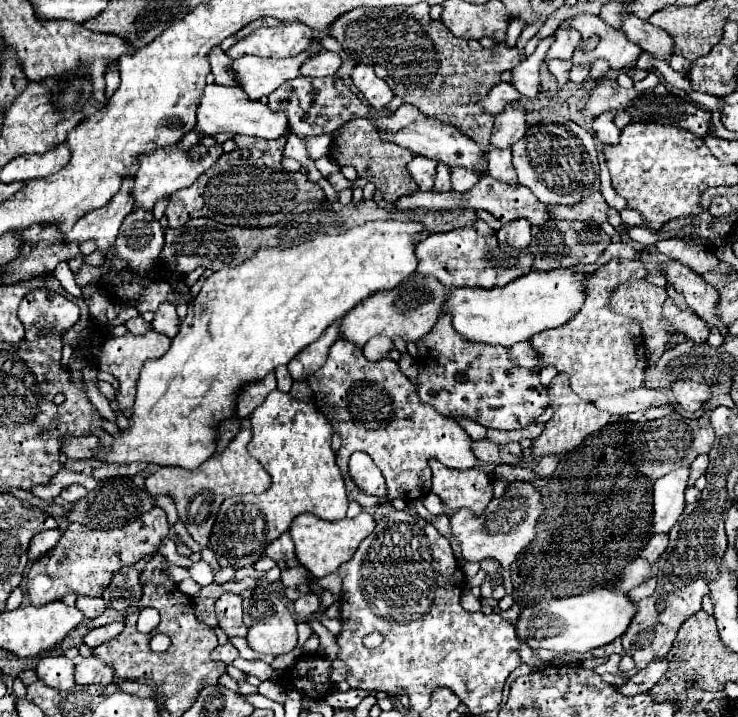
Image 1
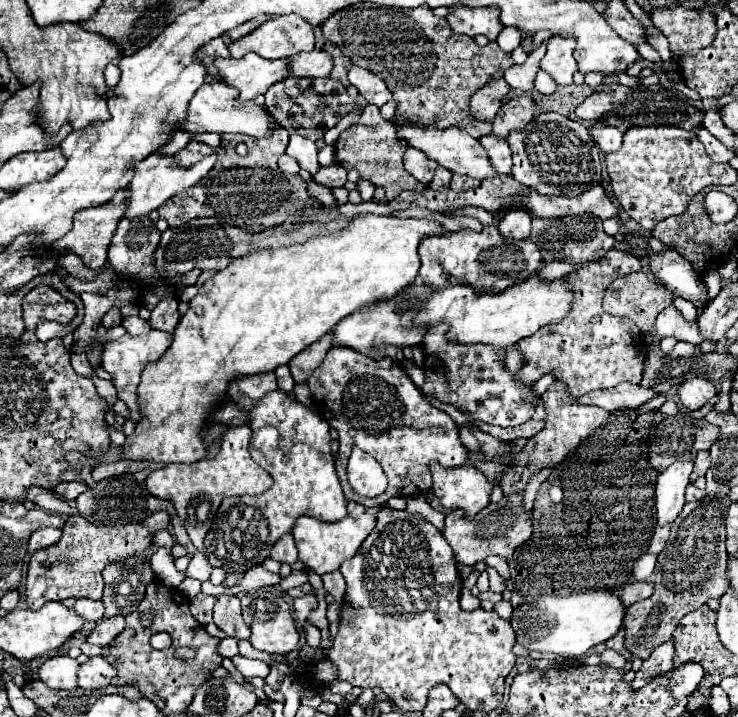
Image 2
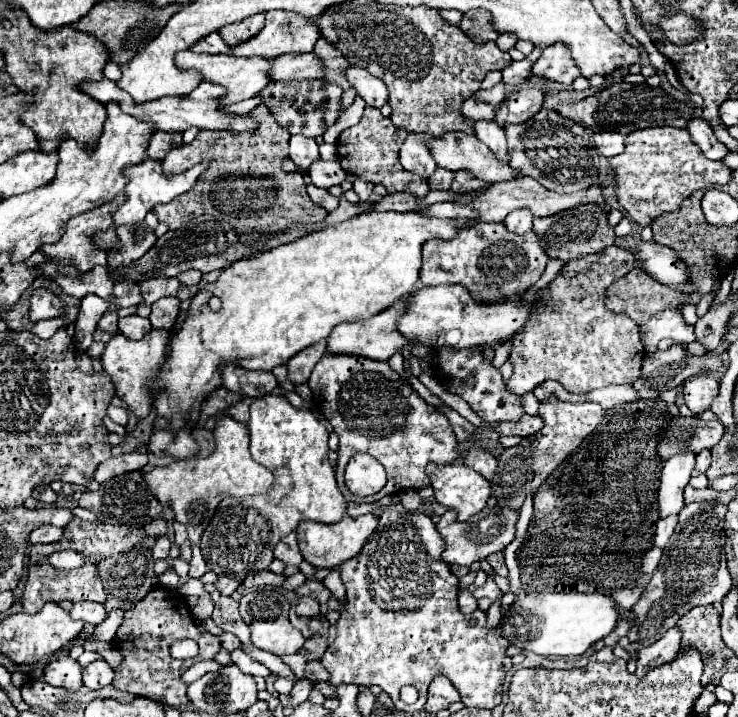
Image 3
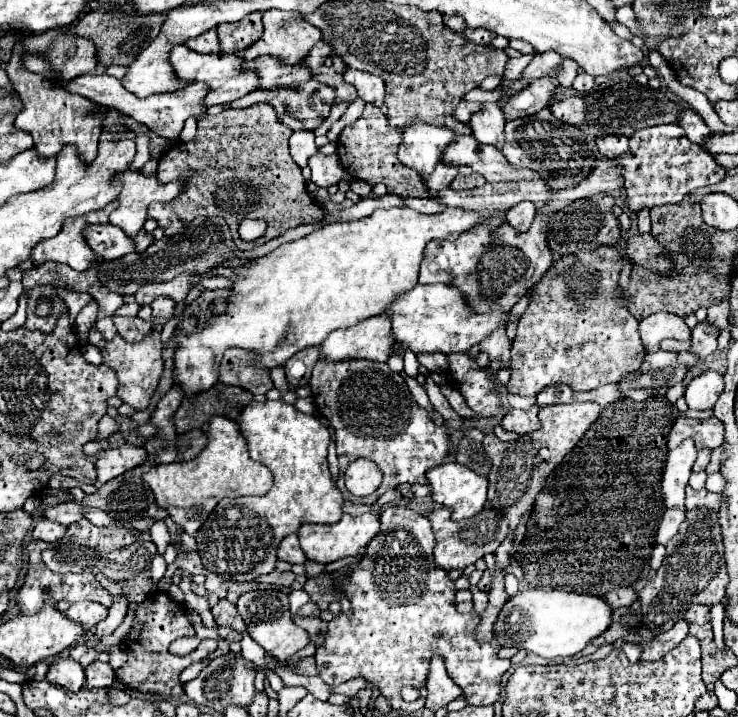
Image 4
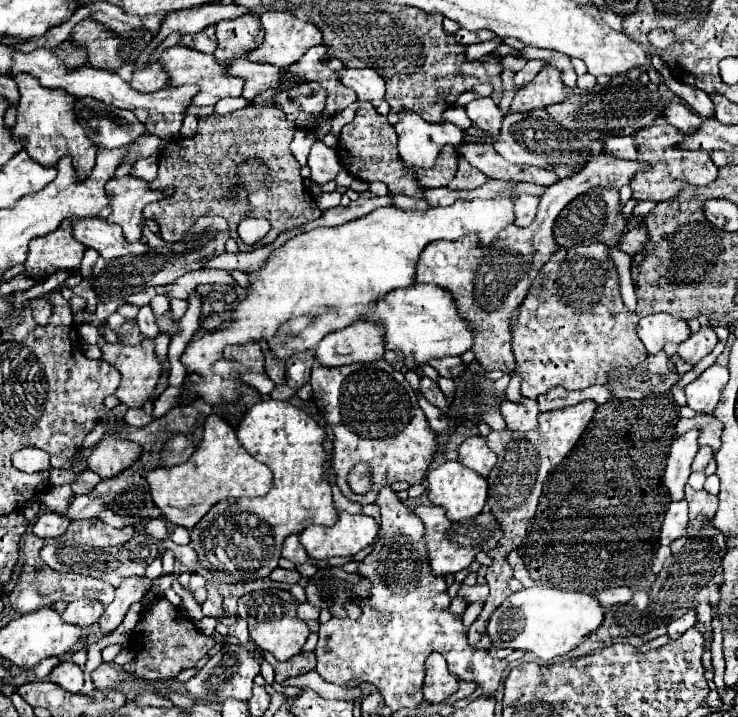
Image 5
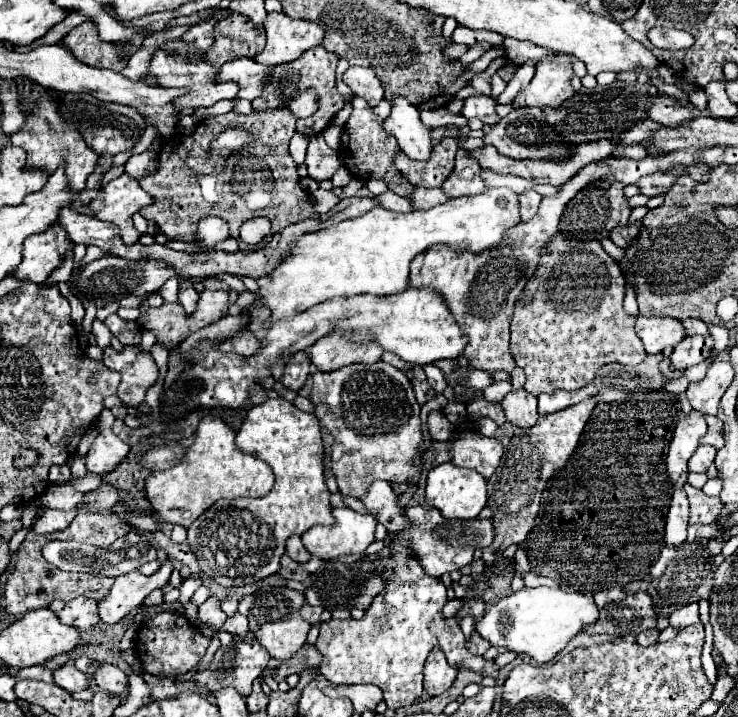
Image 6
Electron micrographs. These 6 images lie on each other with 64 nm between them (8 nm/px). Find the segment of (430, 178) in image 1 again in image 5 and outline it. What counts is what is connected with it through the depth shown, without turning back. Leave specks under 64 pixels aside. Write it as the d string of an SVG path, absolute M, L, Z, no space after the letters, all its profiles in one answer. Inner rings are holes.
M404 112L400 122L394 124L394 128L398 132L400 158L402 158L402 162L406 166L414 166L414 168L432 168L436 158L438 158L438 152L442 150L442 146L446 146L446 144L462 144L462 140L464 140L462 130L456 124L450 124L450 122L430 124L430 122L424 122L422 116L416 116L414 112Z

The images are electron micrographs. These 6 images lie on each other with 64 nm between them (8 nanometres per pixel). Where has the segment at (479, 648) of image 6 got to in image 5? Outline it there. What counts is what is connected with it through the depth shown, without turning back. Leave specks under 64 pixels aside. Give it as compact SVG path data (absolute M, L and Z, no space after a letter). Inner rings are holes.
M586 400L586 402L580 402L576 406L542 412L540 418L538 418L538 428L534 428L530 432L520 432L518 434L518 432L510 432L510 430L502 430L502 432L492 430L486 436L486 442L488 442L490 450L494 450L494 454L498 458L492 472L488 474L488 506L492 508L492 514L502 524L504 536L498 542L498 548L494 548L488 554L492 558L492 566L488 568L488 574L486 574L486 580L488 580L488 586L490 586L490 596L484 604L482 614L478 616L478 620L468 630L468 640L470 640L472 648L490 648L492 646L492 640L486 638L486 634L484 634L486 624L490 620L490 614L512 594L508 590L508 580L512 578L512 568L508 566L506 556L508 556L510 550L520 546L520 542L526 534L526 524L530 524L530 520L536 512L538 498L542 494L542 486L544 486L548 474L574 448L574 444L578 442L578 438L586 430L588 422L592 420L596 408L598 408L596 402Z

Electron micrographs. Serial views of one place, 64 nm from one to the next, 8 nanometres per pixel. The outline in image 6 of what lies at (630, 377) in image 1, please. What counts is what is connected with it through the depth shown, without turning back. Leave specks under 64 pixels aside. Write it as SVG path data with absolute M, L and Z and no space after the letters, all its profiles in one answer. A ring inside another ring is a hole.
M554 236L554 240L548 244L546 250L542 250L542 256L540 256L540 264L538 264L538 270L536 270L536 276L526 284L518 304L516 304L516 310L514 310L514 318L512 318L512 356L516 360L516 366L520 366L526 374L526 384L524 384L524 390L538 396L542 392L554 392L558 388L564 388L564 390L580 390L584 388L586 384L590 384L594 378L596 378L596 372L600 366L604 364L610 364L610 362L620 362L620 364L628 364L628 366L634 366L634 364L640 364L644 358L646 358L646 352L644 352L644 346L642 346L642 340L636 336L634 332L634 322L636 322L636 316L630 316L624 312L622 308L622 300L624 300L624 276L618 268L618 264L604 252L604 248L600 246L598 240L590 240L590 242L578 242L578 240L566 240L564 236Z

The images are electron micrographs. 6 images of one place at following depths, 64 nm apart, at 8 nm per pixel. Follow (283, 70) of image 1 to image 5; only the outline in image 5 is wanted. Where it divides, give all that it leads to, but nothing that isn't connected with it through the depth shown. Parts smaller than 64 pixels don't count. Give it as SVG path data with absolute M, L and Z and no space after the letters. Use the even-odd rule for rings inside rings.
M172 46L168 50L164 50L160 54L160 62L162 62L162 68L168 72L168 78L172 82L172 86L182 86L182 84L198 84L200 86L200 92L198 96L192 100L194 106L214 106L218 100L222 98L238 98L242 94L242 88L244 88L244 80L242 78L236 78L236 76L230 76L226 70L228 66L232 64L232 60L216 60L212 54L202 54L202 52L196 52L192 48L186 48L186 46Z

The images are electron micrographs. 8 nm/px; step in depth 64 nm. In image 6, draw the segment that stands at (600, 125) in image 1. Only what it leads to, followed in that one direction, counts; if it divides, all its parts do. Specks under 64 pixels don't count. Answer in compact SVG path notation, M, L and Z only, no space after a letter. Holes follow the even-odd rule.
M616 146L612 156L618 156L618 158L644 158L646 152L642 146Z

